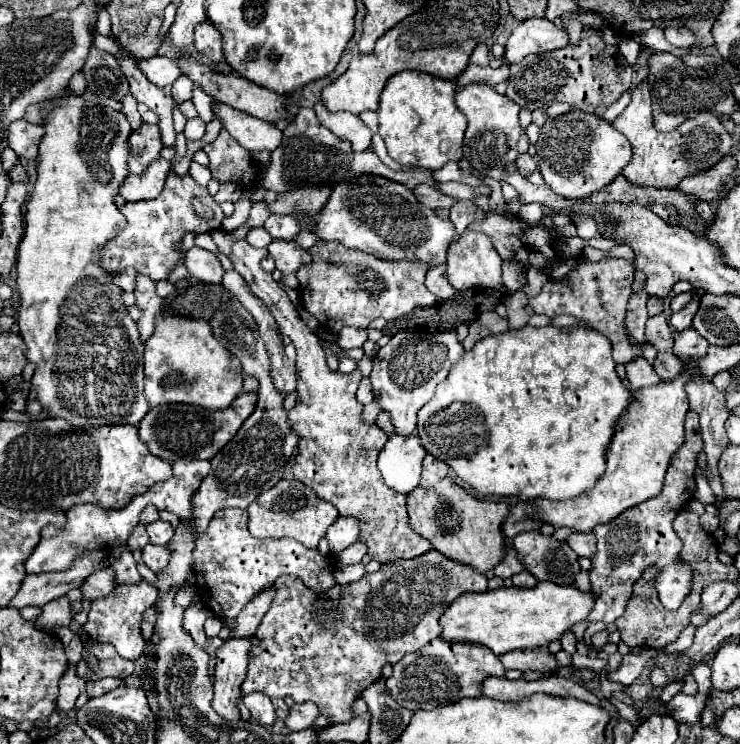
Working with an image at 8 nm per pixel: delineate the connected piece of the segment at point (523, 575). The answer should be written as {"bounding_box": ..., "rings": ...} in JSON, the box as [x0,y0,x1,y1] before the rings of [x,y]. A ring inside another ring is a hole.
{"bounding_box":[512,570,538,588],"rings":[[[522,570],[520,574],[514,574],[512,578],[512,584],[518,586],[518,588],[534,588],[538,584],[538,580],[528,572],[528,570]]]}

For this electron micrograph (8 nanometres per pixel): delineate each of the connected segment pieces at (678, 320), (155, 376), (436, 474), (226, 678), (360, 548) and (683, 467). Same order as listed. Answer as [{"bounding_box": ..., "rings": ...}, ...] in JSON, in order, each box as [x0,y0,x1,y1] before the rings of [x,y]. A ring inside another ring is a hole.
[{"bounding_box":[670,298,698,332],"rings":[[[694,298],[694,300],[692,300],[686,308],[682,308],[680,312],[674,312],[672,318],[670,318],[670,324],[674,326],[674,330],[676,330],[676,332],[682,332],[682,330],[690,328],[696,310],[698,310],[698,298]]]},{"bounding_box":[144,318,242,408],"rings":[[[156,318],[156,330],[144,348],[144,394],[150,406],[196,404],[202,408],[226,408],[242,392],[240,360],[232,356],[212,334],[206,322],[180,322],[180,318]]]},{"bounding_box":[420,454,448,488],"rings":[[[428,454],[422,462],[422,482],[420,486],[424,488],[430,488],[434,486],[436,482],[440,482],[448,472],[448,466],[440,460],[436,460],[432,454]]]},{"bounding_box":[212,636,252,720],"rings":[[[234,636],[216,650],[212,706],[226,720],[240,718],[236,700],[240,696],[240,684],[244,682],[246,676],[250,648],[252,648],[252,638]]]},{"bounding_box":[338,542,366,566],"rings":[[[354,542],[354,544],[350,544],[346,550],[342,550],[340,554],[338,554],[338,558],[340,558],[340,562],[342,562],[342,566],[348,566],[348,564],[356,564],[356,562],[362,562],[362,558],[366,556],[366,544],[364,542]]]},{"bounding_box":[588,412,704,622],"rings":[[[688,412],[684,422],[684,444],[676,450],[676,454],[670,460],[662,492],[638,506],[628,508],[626,512],[616,516],[612,522],[594,528],[598,550],[590,558],[592,568],[588,572],[590,572],[591,589],[596,595],[596,600],[588,615],[589,621],[614,622],[616,618],[624,614],[626,602],[632,596],[632,586],[638,580],[638,574],[642,572],[644,565],[655,565],[660,569],[655,586],[660,601],[667,610],[676,610],[680,602],[686,598],[690,590],[692,574],[688,564],[680,562],[678,558],[682,550],[682,542],[672,530],[672,520],[694,496],[694,490],[696,490],[694,468],[696,468],[696,456],[702,452],[702,446],[704,442],[702,442],[696,412]]]}]

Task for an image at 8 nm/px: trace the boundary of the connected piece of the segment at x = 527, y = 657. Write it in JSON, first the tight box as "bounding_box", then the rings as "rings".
{"bounding_box":[500,648,556,672],"rings":[[[534,648],[534,650],[512,650],[508,654],[500,656],[504,668],[516,668],[522,672],[538,670],[538,672],[554,672],[556,670],[556,658],[548,652],[548,648]]]}

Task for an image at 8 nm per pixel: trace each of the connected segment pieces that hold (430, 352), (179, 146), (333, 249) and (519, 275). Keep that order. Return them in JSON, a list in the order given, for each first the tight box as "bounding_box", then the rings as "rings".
[{"bounding_box":[370,332,464,436],"rings":[[[396,332],[392,340],[380,348],[374,358],[370,380],[380,408],[390,412],[396,434],[410,436],[416,430],[418,410],[432,398],[436,384],[448,376],[462,354],[464,348],[454,332]]]},{"bounding_box":[170,132,187,170],"rings":[[[183,132],[177,134],[176,141],[175,141],[176,155],[170,161],[170,164],[171,164],[170,170],[173,170],[174,164],[177,161],[181,160],[186,154],[186,150],[187,150],[186,141],[187,140]]]},{"bounding_box":[296,240,436,332],"rings":[[[324,240],[318,242],[316,246],[310,248],[312,254],[312,262],[308,266],[302,266],[296,276],[300,282],[300,294],[302,294],[302,302],[306,306],[306,310],[316,318],[318,322],[330,330],[330,332],[338,332],[344,326],[356,326],[356,328],[368,328],[368,324],[376,318],[382,316],[386,320],[396,320],[416,308],[430,308],[436,302],[436,296],[426,288],[424,280],[426,280],[426,272],[428,272],[428,264],[426,262],[418,262],[418,260],[380,260],[374,258],[370,254],[364,254],[362,250],[352,250],[346,248],[340,242],[334,240]]]},{"bounding_box":[502,262,526,292],"rings":[[[504,262],[502,276],[504,276],[504,286],[512,292],[520,290],[526,284],[526,270],[518,262]]]}]

